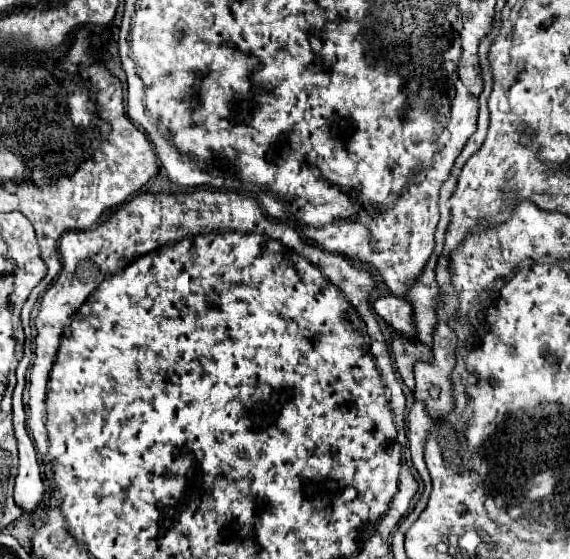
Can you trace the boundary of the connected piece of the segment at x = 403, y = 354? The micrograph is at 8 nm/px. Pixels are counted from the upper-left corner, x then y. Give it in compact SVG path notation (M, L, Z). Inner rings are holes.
M392 334L390 346L392 346L392 354L394 354L394 360L396 360L396 366L404 384L410 390L414 390L414 364L432 358L432 352L420 340L406 340L396 334Z

